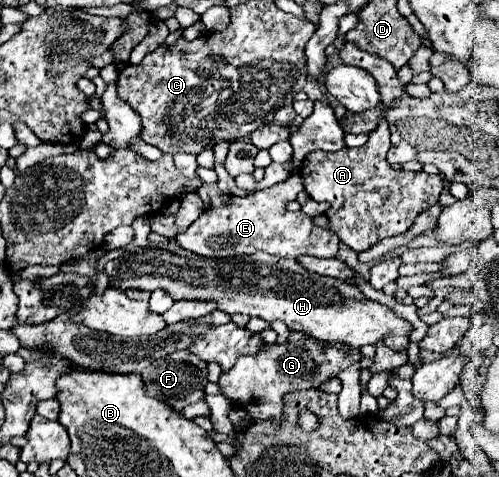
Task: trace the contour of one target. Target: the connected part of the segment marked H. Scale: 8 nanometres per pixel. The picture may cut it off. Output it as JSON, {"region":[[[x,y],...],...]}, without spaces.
{"region":[[[156,243],[156,249],[152,245],[136,247],[130,251],[130,255],[108,261],[104,267],[104,273],[114,283],[114,287],[122,289],[122,291],[126,291],[126,289],[144,289],[144,291],[164,289],[176,301],[178,299],[214,301],[218,305],[218,309],[228,315],[244,313],[250,317],[260,317],[264,321],[284,321],[290,331],[302,331],[302,333],[308,333],[314,339],[322,339],[322,341],[344,341],[352,347],[362,347],[368,343],[376,345],[378,339],[384,339],[388,347],[392,347],[392,349],[398,347],[395,348],[396,351],[404,350],[406,348],[399,347],[402,345],[408,347],[408,337],[412,331],[410,323],[396,317],[396,313],[390,307],[364,297],[364,293],[358,289],[356,283],[310,273],[296,259],[280,259],[280,257],[272,257],[272,255],[268,255],[266,261],[262,261],[260,255],[210,259],[210,257],[202,257],[192,251],[186,251],[176,243]]]}

